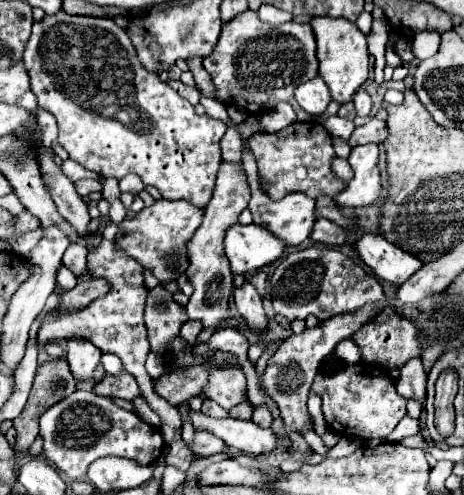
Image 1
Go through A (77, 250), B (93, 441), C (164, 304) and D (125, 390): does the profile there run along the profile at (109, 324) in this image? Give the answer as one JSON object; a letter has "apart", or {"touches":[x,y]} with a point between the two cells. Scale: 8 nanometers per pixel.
{"A":{"touches":[87,252]},"B":{"touches":[161,435]},"C":{"touches":[144,322]},"D":{"touches":[135,379]}}

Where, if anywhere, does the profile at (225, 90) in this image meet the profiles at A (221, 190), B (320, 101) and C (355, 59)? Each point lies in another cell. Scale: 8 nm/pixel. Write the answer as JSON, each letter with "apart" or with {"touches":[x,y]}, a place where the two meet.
{"A":"apart","B":{"touches":[299,84]},"C":{"touches":[316,47]}}

